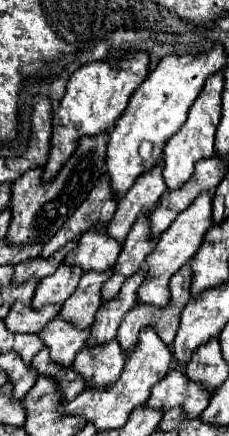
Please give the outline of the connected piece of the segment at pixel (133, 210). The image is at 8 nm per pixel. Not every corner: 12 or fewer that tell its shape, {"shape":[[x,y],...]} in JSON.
{"shape":[[164,161],[118,201],[110,237],[124,241],[140,211],[166,191]]}

